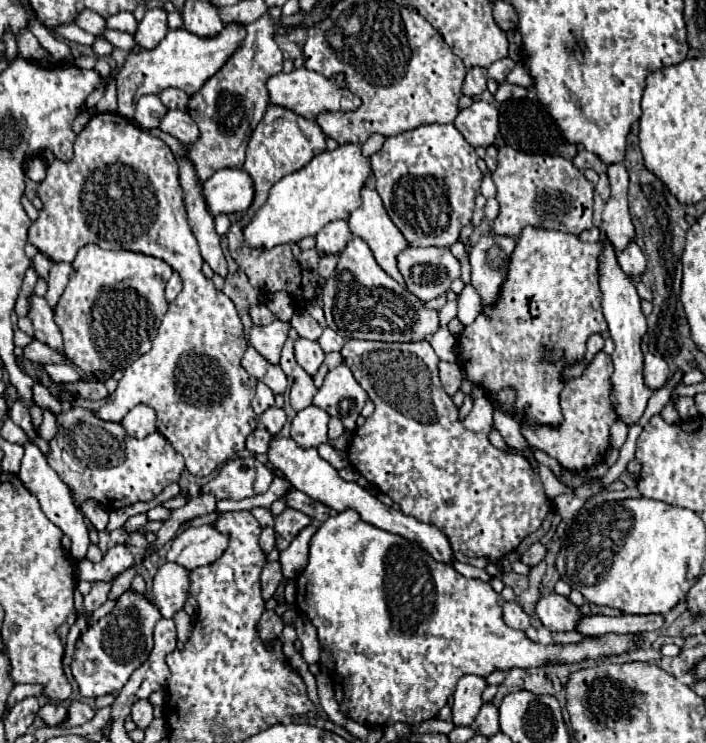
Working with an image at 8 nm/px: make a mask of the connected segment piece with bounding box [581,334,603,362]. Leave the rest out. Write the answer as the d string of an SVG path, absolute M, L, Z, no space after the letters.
M593 334L593 336L589 338L589 342L587 342L587 354L585 354L585 358L583 358L581 362L591 362L593 356L595 356L597 352L601 352L601 350L603 350L603 338L601 338L599 334Z

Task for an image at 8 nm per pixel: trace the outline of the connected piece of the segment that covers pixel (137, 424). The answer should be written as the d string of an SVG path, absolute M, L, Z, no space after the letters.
M143 404L129 410L121 424L131 438L145 438L157 430L155 428L155 412Z

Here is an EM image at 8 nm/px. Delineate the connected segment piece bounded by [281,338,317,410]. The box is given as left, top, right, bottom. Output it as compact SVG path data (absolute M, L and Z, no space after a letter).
M288 338L283 346L281 368L293 380L291 392L289 392L289 400L291 400L293 410L303 410L303 408L311 406L311 400L313 400L317 388L313 384L313 376L307 374L293 358L293 338Z

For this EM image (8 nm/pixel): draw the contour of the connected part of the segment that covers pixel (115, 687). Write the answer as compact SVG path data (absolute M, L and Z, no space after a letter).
M127 590L117 598L115 608L97 620L75 644L71 660L73 678L83 698L119 694L133 670L137 670L153 650L153 628L159 622L159 610L141 594Z

